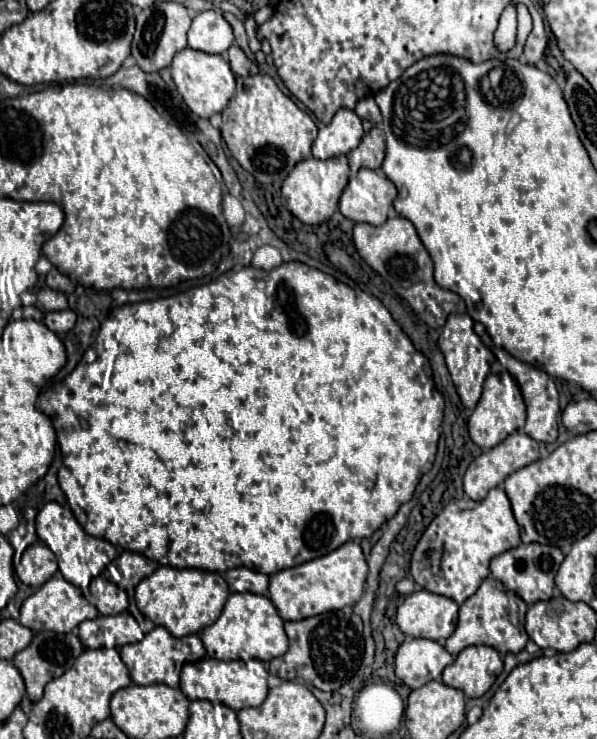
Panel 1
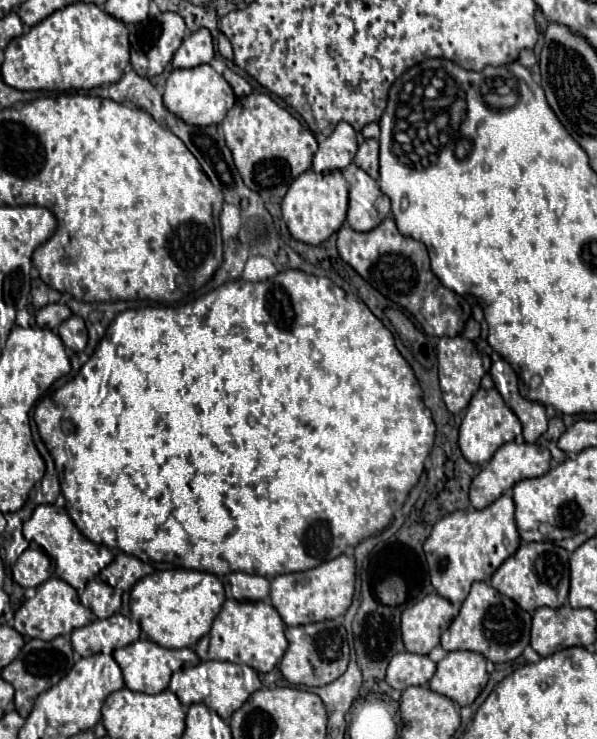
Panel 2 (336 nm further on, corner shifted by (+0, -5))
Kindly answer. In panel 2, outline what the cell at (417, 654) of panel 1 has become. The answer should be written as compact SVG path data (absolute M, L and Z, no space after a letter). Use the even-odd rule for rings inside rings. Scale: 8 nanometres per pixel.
M399 652L391 658L387 668L387 684L395 690L405 690L409 686L425 686L437 666L429 656L413 654L413 652Z

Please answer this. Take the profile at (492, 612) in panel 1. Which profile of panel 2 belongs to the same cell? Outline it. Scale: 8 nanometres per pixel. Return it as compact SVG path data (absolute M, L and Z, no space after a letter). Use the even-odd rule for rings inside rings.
M475 582L471 586L469 596L465 598L461 612L451 622L447 634L441 636L441 646L451 650L471 650L483 654L491 662L509 662L523 654L529 644L531 630L531 614L519 608L511 598L499 594L487 582Z

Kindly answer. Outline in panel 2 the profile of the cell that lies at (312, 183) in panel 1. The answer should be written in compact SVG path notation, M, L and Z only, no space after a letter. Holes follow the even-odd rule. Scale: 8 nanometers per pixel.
M307 170L305 174L299 174L289 186L287 196L281 202L281 210L283 220L287 222L287 228L295 240L305 244L325 242L333 232L339 230L347 214L347 182L341 170L331 170L323 174Z

